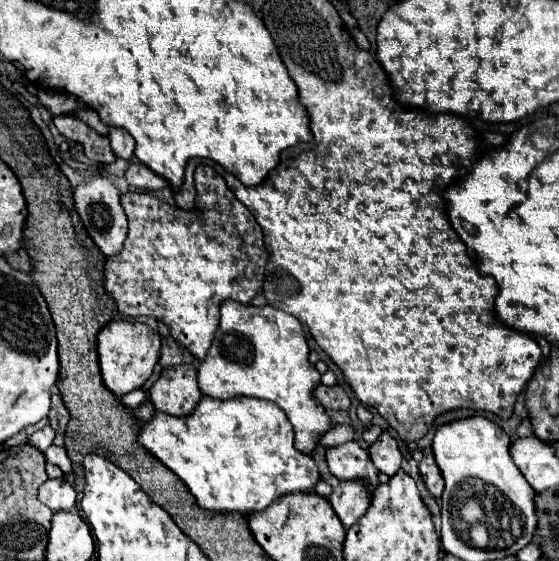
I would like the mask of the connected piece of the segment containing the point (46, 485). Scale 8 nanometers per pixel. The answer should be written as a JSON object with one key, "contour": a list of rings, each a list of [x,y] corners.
{"contour":[[[65,478],[47,480],[39,486],[39,500],[53,512],[67,512],[75,508],[75,488]]]}

